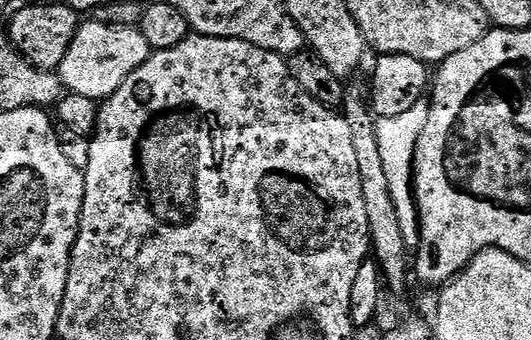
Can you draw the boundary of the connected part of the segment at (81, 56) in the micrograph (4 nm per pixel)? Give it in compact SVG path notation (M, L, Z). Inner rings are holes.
M94 21L84 22L73 37L57 74L64 88L72 95L89 97L96 101L111 98L121 81L133 73L153 54L139 29L133 27L110 27Z

